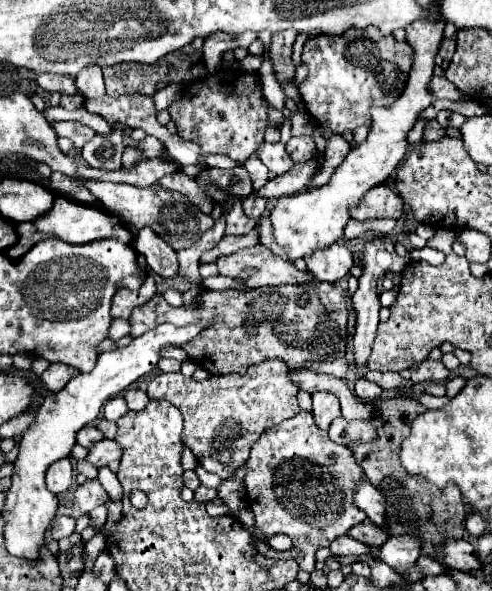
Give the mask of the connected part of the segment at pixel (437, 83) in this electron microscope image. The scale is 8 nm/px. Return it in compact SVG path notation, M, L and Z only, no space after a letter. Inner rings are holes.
M431 77L431 81L429 81L429 93L435 99L451 99L451 101L461 99L461 93L445 77Z

